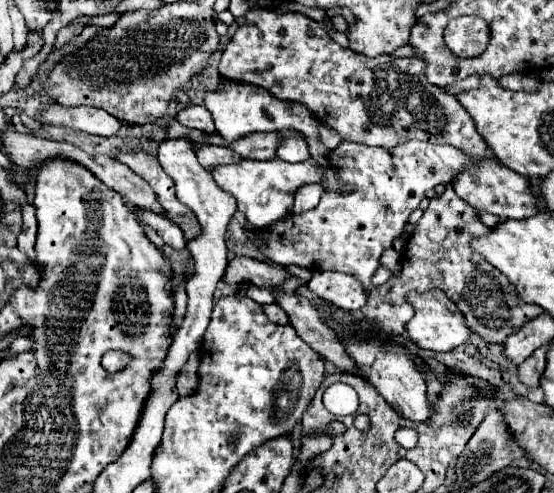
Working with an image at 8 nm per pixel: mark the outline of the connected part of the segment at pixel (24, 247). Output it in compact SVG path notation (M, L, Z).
M25 204L23 206L23 230L17 238L19 250L23 254L27 254L33 264L37 266L37 258L35 258L35 240L37 240L37 218L35 218L35 208L33 204Z

